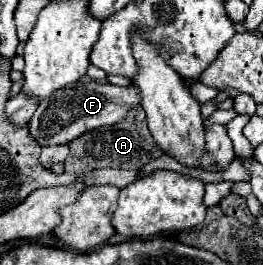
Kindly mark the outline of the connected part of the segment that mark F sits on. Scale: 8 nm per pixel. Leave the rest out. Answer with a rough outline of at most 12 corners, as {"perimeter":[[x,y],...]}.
{"perimeter":[[79,80],[29,120],[41,144],[121,122],[141,106],[135,84]]}

